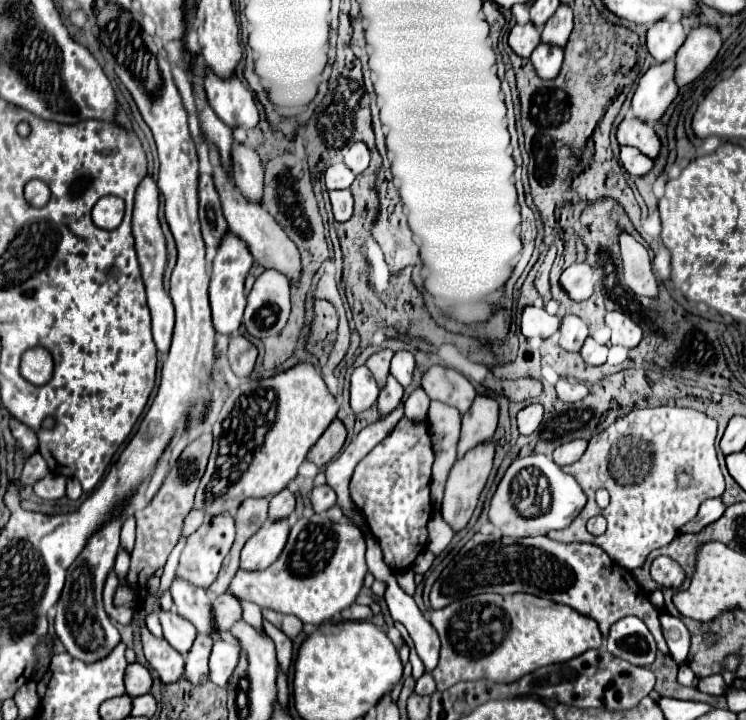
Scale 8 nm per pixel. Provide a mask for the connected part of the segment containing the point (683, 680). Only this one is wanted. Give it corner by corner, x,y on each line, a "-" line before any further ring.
684,663
684,665
680,665
680,671
678,671
678,683
680,685
684,685
684,687
692,687
692,685
696,685
698,683
698,679
696,679
696,675
692,673
692,669
688,669
688,665

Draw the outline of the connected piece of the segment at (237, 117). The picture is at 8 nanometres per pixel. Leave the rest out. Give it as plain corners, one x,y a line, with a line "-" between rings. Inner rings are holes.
206,67
204,89
210,107
230,129
252,129
258,125
260,115
254,103
254,95
242,85
240,79
232,77
228,81
222,81

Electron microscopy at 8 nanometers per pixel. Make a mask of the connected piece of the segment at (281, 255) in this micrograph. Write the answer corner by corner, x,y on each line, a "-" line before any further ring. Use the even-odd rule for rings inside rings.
212,151
210,153
210,163
214,165
214,183
216,189
220,193
220,201
224,207
224,215
228,221
228,227
232,233
236,233
240,239
246,241
246,245
250,247
250,253
254,257
256,263
260,263
264,269
276,269
280,273
284,273
284,277
288,277
288,283
292,287
300,285
300,275
302,275
302,261
300,261
300,251
294,245
292,239
288,239
288,235
282,231
282,227
270,217
268,211
264,211
260,205
256,203
248,203
240,191
236,189
234,181
230,177
226,177
224,169
218,163
218,155

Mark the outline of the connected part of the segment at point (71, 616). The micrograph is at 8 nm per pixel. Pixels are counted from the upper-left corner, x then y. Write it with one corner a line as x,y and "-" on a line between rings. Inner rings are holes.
118,515
116,519
108,521
104,529
94,533
94,537
88,541
84,551
76,557
76,561
70,565
68,575
66,575
66,585
62,589
62,595
56,603
56,619
54,619
54,629
58,639
64,643
66,651
86,663
100,661
112,653
112,649
120,643
120,633
112,625
110,617
104,611
102,605
102,589
108,573
114,567
116,553
120,549
120,527
122,527
122,517

